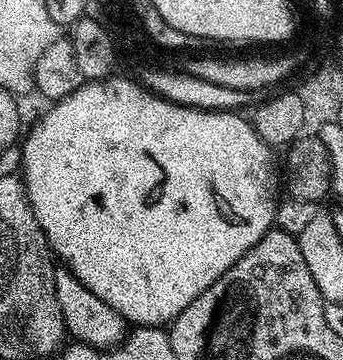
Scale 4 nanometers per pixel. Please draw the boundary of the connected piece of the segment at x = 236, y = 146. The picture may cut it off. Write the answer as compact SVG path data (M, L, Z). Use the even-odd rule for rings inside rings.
M110 76L102 80L84 81L83 85L77 87L72 94L58 99L54 104L48 106L51 107L44 112L43 119L28 134L26 131L25 137L21 142L21 181L27 192L27 203L31 206L31 211L37 220L37 224L43 229L43 234L47 238L47 244L51 248L52 255L66 269L70 270L71 274L77 280L81 280L81 284L85 284L85 288L89 288L89 292L93 292L93 296L101 296L101 300L105 300L105 304L109 304L109 308L117 311L121 317L127 319L128 323L134 324L136 327L157 326L163 328L174 322L178 314L185 312L185 308L189 308L189 304L193 304L193 300L197 300L197 296L201 296L201 292L205 292L205 288L209 288L209 284L216 282L230 266L237 264L237 260L241 260L241 256L245 256L245 252L249 252L249 248L253 248L253 244L260 242L267 234L267 231L272 229L273 223L275 222L277 197L275 198L275 174L271 171L271 165L273 165L271 147L261 140L261 136L255 130L254 126L251 125L250 121L246 117L242 118L239 115L242 113L197 110L193 106L180 106L178 102L169 102L167 99L159 97L158 94L148 89L147 86L127 76Z

